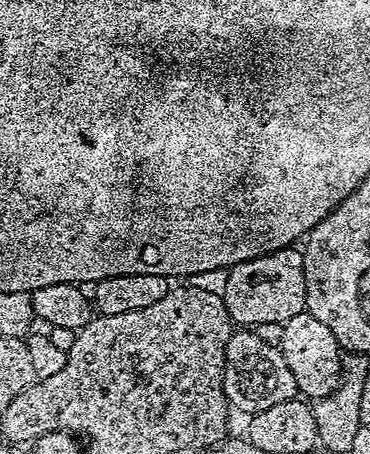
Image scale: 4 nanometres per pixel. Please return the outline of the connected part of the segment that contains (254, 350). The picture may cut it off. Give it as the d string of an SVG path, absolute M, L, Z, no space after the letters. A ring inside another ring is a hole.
M253 330L232 331L225 346L225 366L223 367L223 389L227 403L232 409L246 414L269 410L277 402L289 402L300 395L293 370L285 362L278 347L269 342L261 342Z

